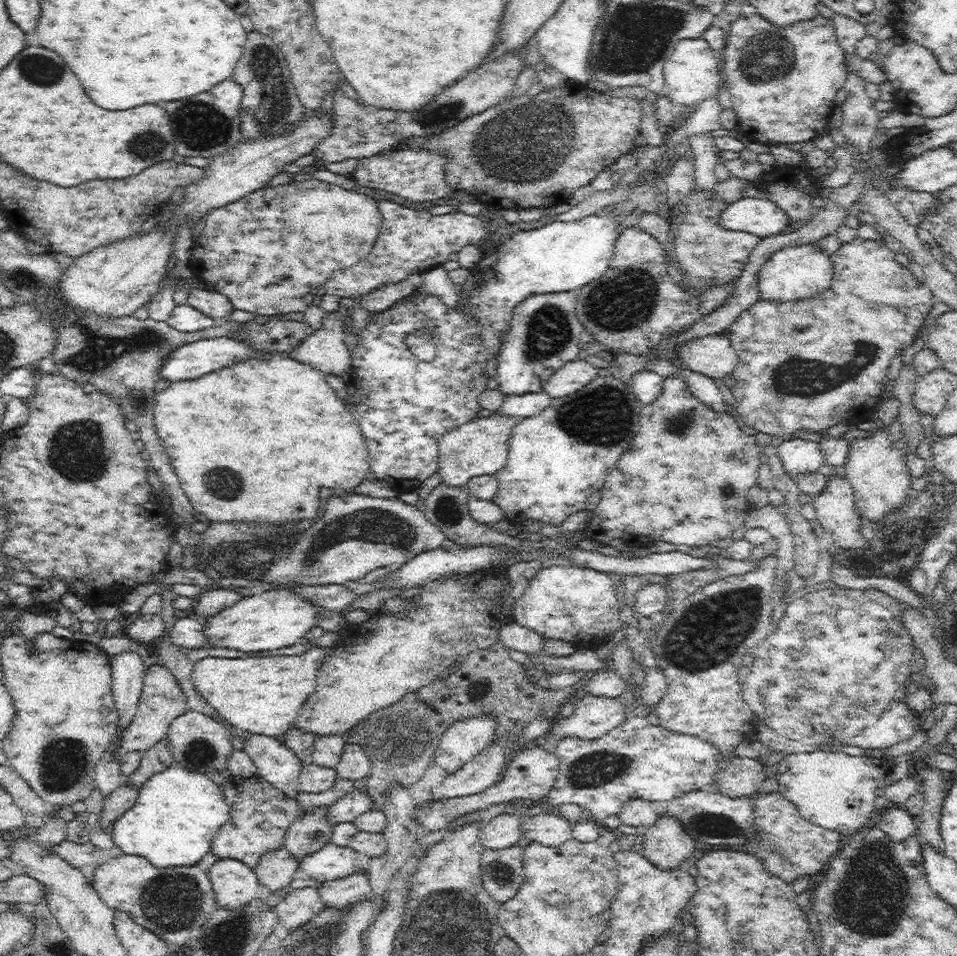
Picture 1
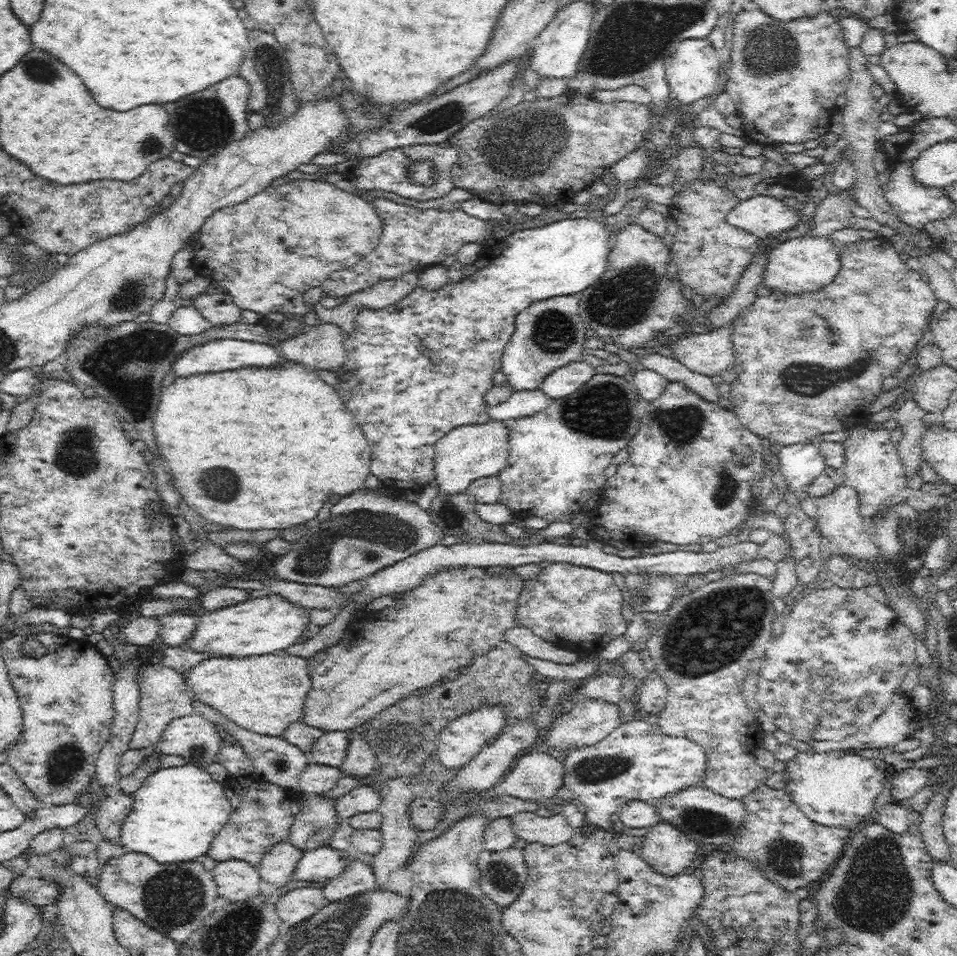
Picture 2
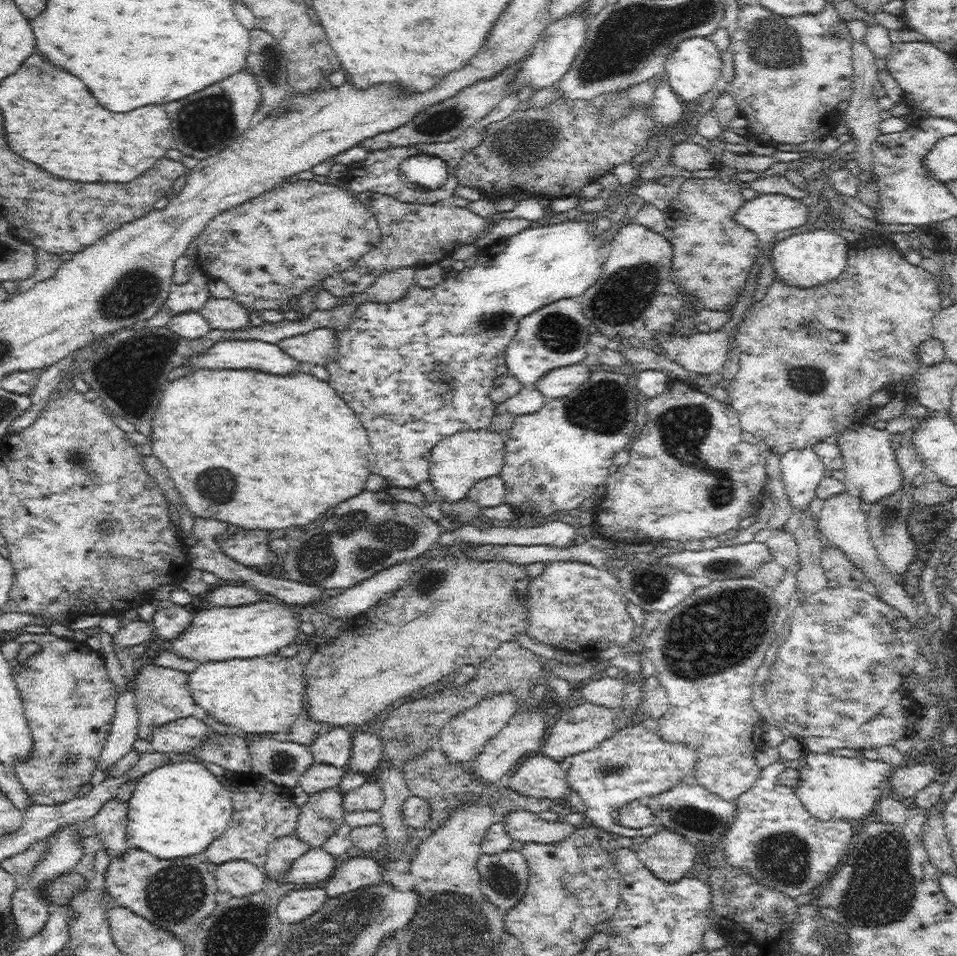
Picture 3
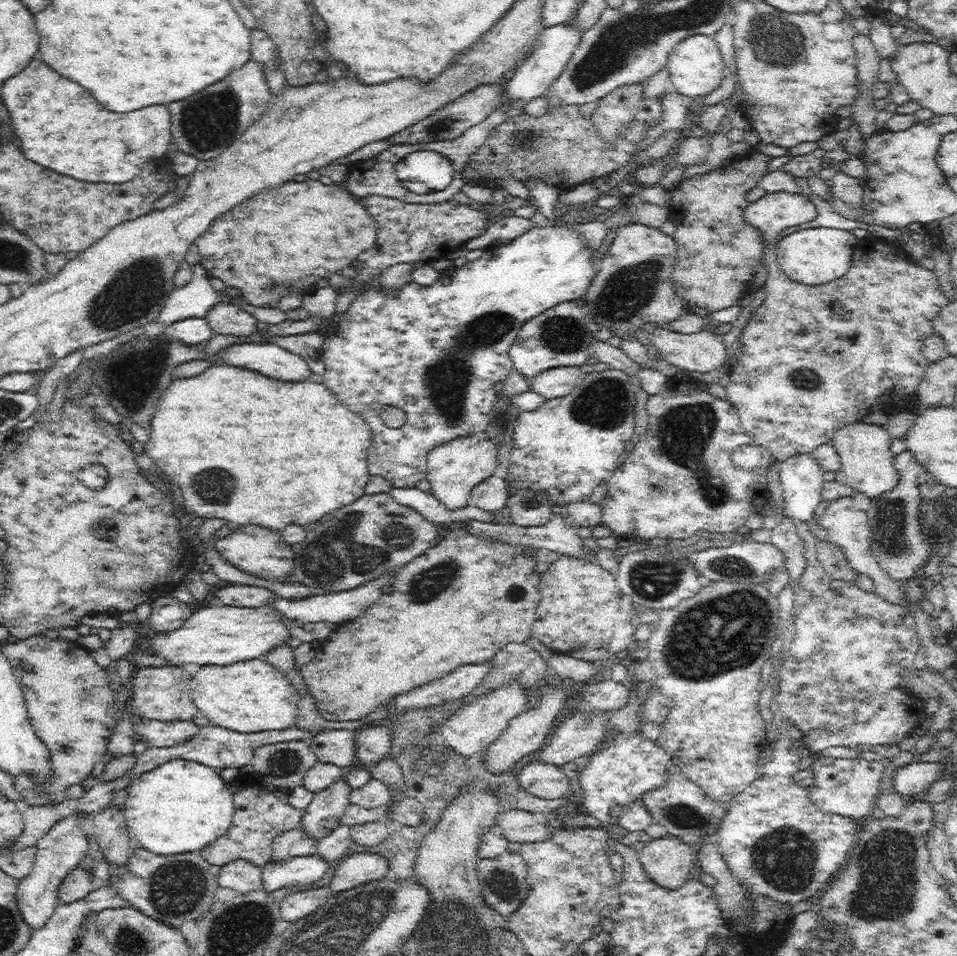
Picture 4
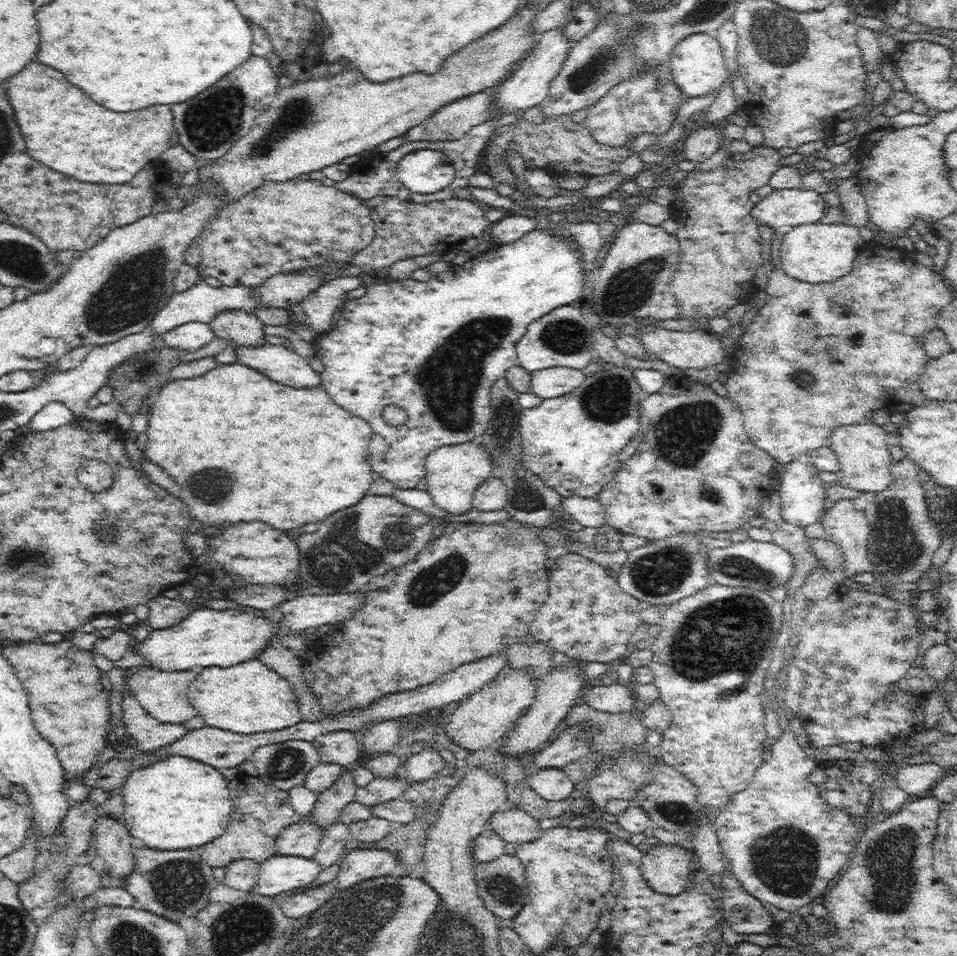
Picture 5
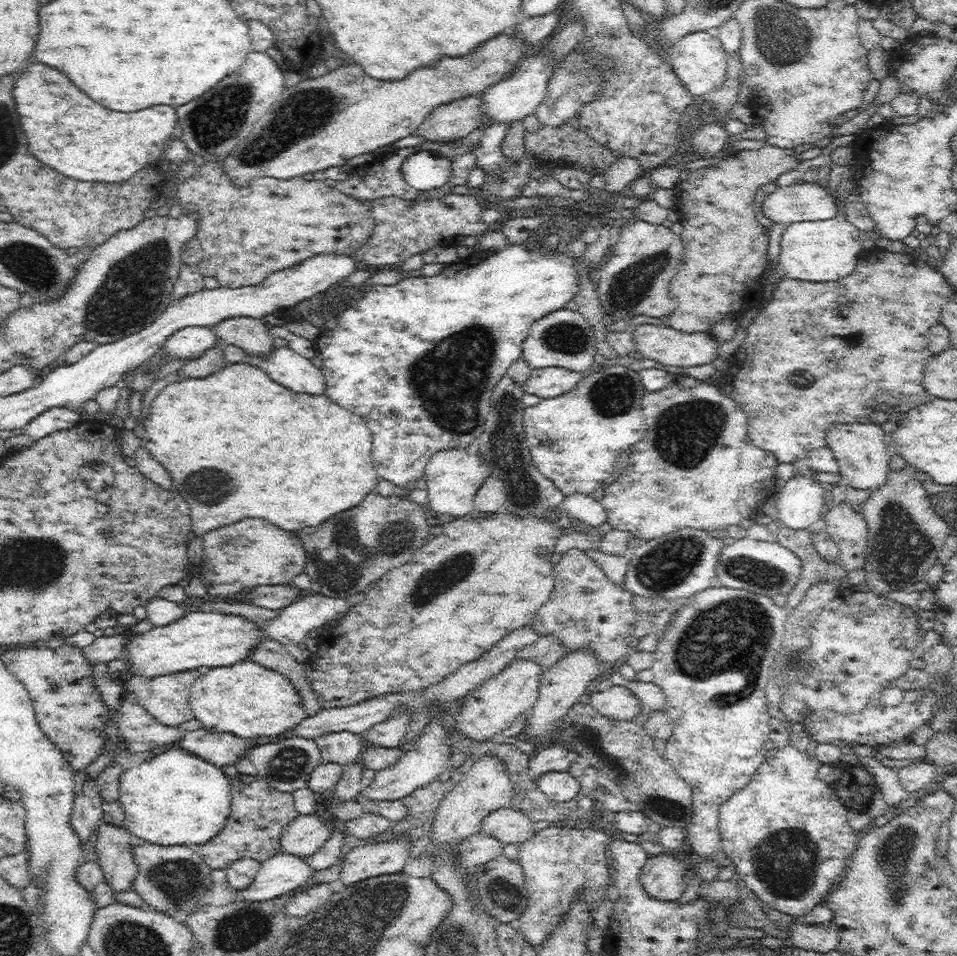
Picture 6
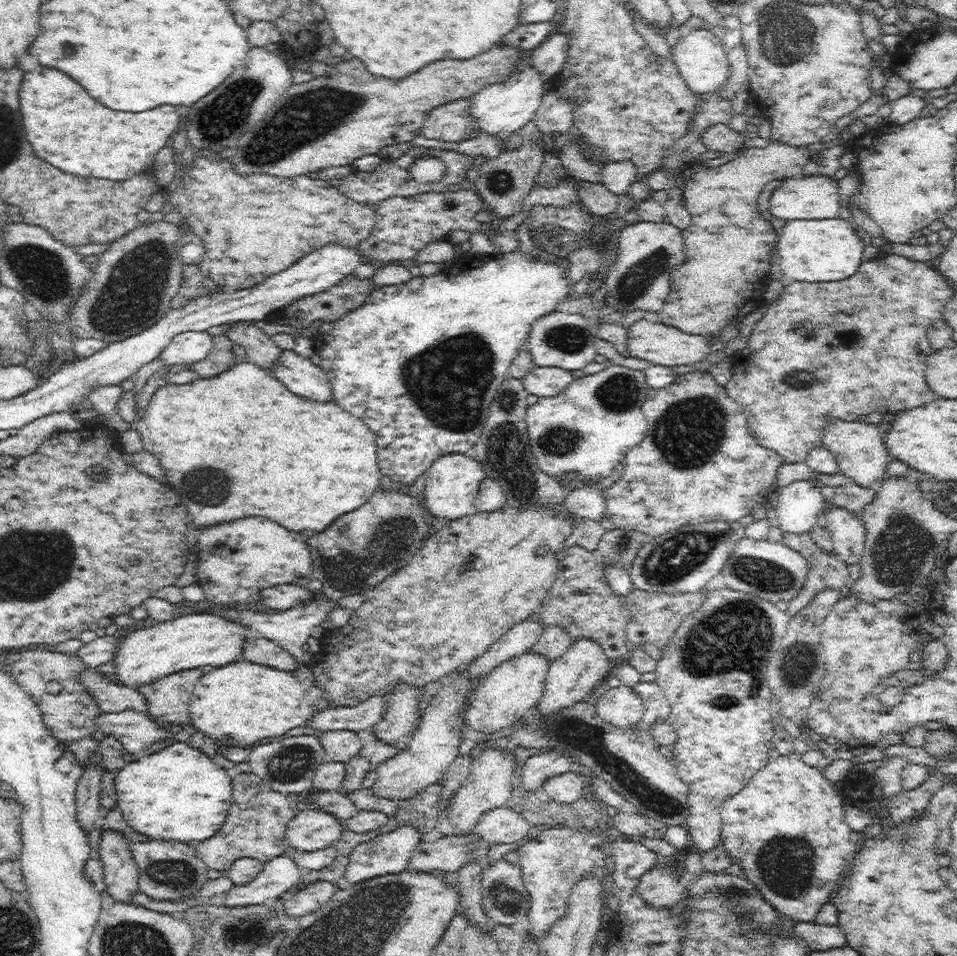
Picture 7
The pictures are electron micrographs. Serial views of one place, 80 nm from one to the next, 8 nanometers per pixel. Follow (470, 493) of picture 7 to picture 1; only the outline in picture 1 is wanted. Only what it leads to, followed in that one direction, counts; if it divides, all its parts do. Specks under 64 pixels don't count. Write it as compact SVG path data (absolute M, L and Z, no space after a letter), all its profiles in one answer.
M496 411L490 414L488 418L480 417L466 424L457 426L454 430L445 434L438 441L439 469L438 473L442 477L442 482L448 486L467 486L468 480L476 476L496 475L498 470L502 470L507 461L508 442L510 440L513 428L517 425L519 419L512 416L504 416Z

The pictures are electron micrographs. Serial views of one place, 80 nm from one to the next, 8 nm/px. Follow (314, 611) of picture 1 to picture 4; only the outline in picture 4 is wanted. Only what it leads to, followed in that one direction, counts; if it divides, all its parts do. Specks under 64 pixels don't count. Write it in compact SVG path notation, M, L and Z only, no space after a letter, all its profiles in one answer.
M266 604L262 607L214 606L202 608L172 632L149 635L153 655L163 658L169 665L198 664L226 666L234 662L251 661L267 655L275 646L283 645L290 638L288 629L275 608Z

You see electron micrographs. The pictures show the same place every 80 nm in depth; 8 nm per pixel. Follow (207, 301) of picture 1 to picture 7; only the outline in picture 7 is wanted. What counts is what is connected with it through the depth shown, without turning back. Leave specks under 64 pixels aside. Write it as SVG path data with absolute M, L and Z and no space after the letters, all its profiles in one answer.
M253 321L234 322L224 333L233 344L245 348L246 360L269 370L276 366L283 350L273 342Z

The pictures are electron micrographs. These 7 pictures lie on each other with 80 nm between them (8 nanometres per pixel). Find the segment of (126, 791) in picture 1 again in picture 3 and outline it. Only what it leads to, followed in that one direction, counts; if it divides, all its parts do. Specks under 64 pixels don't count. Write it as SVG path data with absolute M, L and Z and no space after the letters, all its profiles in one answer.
M114 795L114 799L109 800L106 804L102 804L100 810L93 816L92 823L96 839L100 847L104 847L110 854L116 854L115 857L124 855L130 848L126 843L126 829L128 823L128 805L127 802L120 802Z

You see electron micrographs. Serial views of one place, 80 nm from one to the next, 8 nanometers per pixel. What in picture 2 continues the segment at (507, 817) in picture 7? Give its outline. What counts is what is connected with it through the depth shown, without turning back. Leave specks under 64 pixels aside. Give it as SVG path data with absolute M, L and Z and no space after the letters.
M521 812L511 817L511 823L516 839L546 846L562 844L576 833L576 825L562 814L544 817L535 812Z

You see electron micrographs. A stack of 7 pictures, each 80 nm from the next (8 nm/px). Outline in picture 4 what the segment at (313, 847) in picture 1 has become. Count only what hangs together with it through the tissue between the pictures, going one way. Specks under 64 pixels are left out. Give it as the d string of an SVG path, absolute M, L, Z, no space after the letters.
M343 774L328 788L314 793L308 808L303 812L302 829L316 841L328 836L342 824L352 789L346 781L346 774Z

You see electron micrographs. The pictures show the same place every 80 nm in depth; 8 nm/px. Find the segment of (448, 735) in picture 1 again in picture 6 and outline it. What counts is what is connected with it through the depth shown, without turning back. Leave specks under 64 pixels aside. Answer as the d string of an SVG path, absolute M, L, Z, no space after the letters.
M532 659L512 661L494 677L488 678L484 684L466 694L466 700L456 718L456 731L464 733L464 736L484 746L492 742L503 730L510 728L520 714L531 708L537 701L543 671L540 664Z

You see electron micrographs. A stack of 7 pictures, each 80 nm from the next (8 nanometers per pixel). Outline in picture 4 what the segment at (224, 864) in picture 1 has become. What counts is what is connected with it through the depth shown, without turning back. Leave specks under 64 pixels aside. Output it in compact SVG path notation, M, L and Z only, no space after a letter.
M238 859L222 865L217 876L218 886L230 888L238 894L263 888L262 868L244 859Z

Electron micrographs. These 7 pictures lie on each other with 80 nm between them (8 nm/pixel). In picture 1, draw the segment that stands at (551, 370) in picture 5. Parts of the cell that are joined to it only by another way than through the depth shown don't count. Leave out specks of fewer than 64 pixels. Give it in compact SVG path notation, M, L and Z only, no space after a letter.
M576 359L561 366L543 384L551 398L568 396L598 377L598 369L586 360Z

